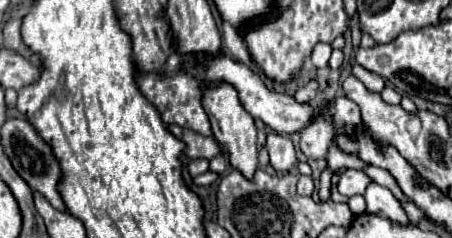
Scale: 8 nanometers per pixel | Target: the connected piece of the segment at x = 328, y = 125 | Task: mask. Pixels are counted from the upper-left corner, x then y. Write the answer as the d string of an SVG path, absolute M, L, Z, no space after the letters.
M323 108L317 118L313 118L311 126L307 126L301 132L301 152L307 158L321 160L329 152L329 146L333 144L333 122L329 116L329 108Z

